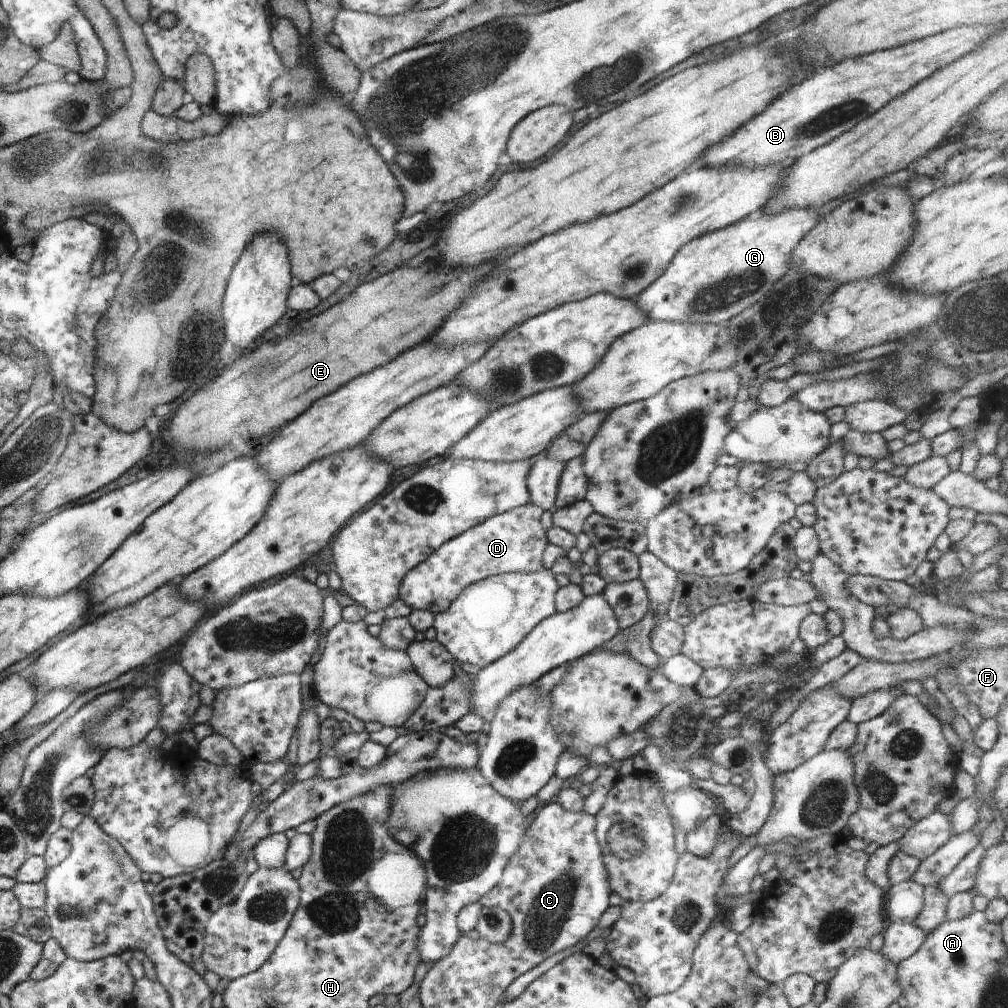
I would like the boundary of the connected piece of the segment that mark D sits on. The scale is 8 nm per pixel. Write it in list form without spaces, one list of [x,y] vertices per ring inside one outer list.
[[[528,502],[465,530],[406,573],[400,583],[399,598],[412,611],[424,610],[437,615],[446,610],[468,585],[486,577],[542,570],[542,555],[549,543],[547,531],[540,525],[543,512],[543,508]]]

